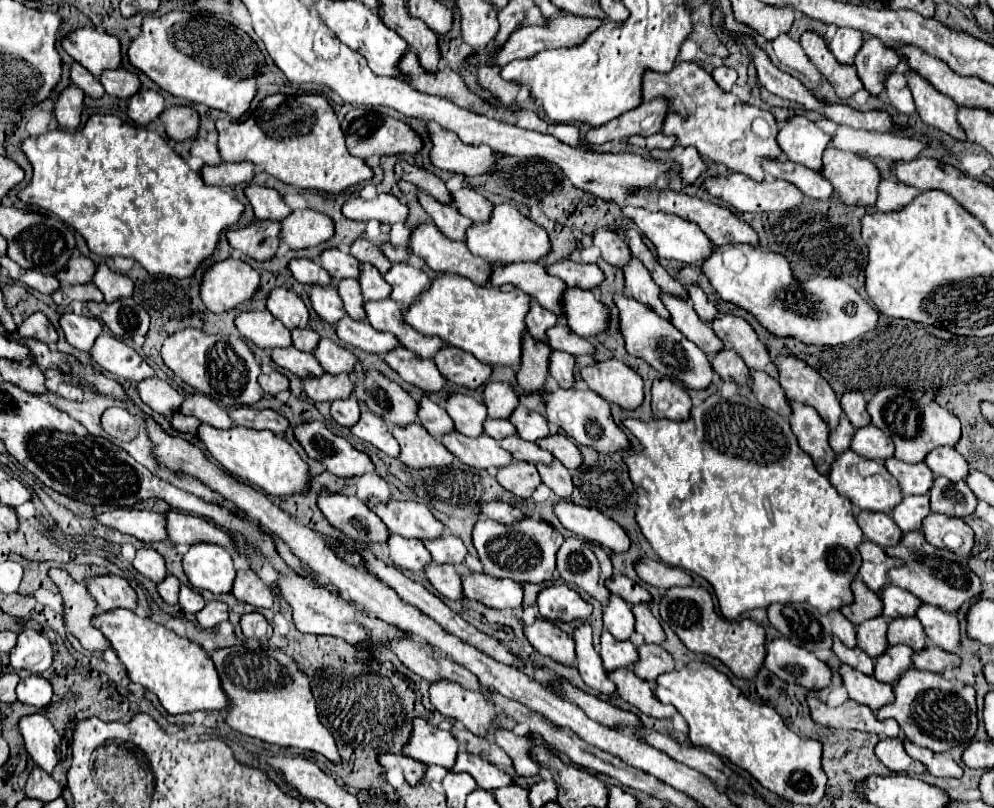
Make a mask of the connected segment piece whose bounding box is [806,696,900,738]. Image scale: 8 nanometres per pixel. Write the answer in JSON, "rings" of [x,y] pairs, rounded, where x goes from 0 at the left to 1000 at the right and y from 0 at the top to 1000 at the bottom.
{"rings":[[[811,864],[817,891],[823,894],[825,899],[835,899],[835,901],[857,901],[857,903],[867,903],[867,906],[879,906],[885,913],[905,911],[905,899],[901,891],[889,891],[885,894],[879,881],[873,874],[867,874],[859,866],[849,869],[843,876],[831,874],[825,864]]]}

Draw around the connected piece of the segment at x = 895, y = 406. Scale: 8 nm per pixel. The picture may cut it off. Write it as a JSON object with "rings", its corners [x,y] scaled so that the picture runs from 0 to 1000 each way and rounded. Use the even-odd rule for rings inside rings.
{"rings":[[[887,480],[879,488],[879,493],[871,500],[871,507],[877,517],[877,525],[899,545],[899,564],[911,572],[926,572],[936,559],[936,554],[944,552],[962,552],[966,545],[966,520],[956,512],[952,505],[944,502],[930,485],[915,485],[909,480]]]}

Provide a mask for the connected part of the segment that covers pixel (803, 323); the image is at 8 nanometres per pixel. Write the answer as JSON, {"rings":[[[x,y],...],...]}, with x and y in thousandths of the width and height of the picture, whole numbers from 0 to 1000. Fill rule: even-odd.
{"rings":[[[740,302],[740,314],[732,312],[738,304],[718,307],[716,317],[706,327],[706,337],[712,342],[714,351],[722,361],[722,366],[751,386],[755,386],[775,413],[783,418],[801,418],[809,426],[825,426],[825,428],[843,428],[859,421],[861,416],[877,408],[883,396],[883,386],[849,347],[841,344],[813,344],[809,349],[801,347],[795,332],[795,324],[779,312],[757,307],[755,302]]]}

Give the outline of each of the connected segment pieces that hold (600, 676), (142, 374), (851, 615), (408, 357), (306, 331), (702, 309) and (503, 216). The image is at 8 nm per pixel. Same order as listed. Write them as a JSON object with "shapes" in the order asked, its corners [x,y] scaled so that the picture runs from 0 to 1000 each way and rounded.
{"shapes":[[[[584,770],[577,777],[575,790],[579,795],[579,824],[584,829],[586,842],[594,851],[600,851],[602,856],[616,859],[620,851],[618,851],[616,842],[610,837],[610,829],[604,819],[604,812],[596,800],[596,775],[592,770]]],[[[101,413],[97,418],[91,433],[91,443],[105,458],[131,473],[141,473],[155,465],[155,458],[149,453],[149,448],[145,448],[143,441],[135,436],[135,431],[113,413]]],[[[865,715],[857,718],[855,730],[859,735],[859,745],[855,750],[847,750],[845,757],[857,770],[857,772],[867,772],[873,765],[881,765],[887,760],[887,743],[881,733],[877,733]]],[[[400,428],[394,436],[390,436],[386,446],[404,465],[404,470],[425,480],[427,485],[443,485],[449,478],[449,470],[443,465],[439,450],[435,450],[435,446],[423,443],[410,431]]],[[[298,406],[298,408],[294,408],[294,426],[298,428],[298,431],[302,431],[302,433],[310,433],[310,436],[316,436],[316,428],[320,426],[320,421],[322,421],[322,416],[316,411],[316,408],[312,408],[312,406]]],[[[694,351],[692,354],[692,369],[696,371],[696,379],[698,379],[698,384],[702,386],[702,391],[708,396],[708,399],[716,399],[716,394],[720,394],[720,391],[724,391],[724,386],[722,386],[722,381],[720,381],[720,376],[718,374],[714,374],[712,369],[710,369],[710,364],[706,361],[706,356],[702,354],[702,351]]],[[[497,252],[495,265],[489,275],[475,275],[469,287],[469,300],[475,314],[487,322],[507,322],[511,324],[539,324],[553,312],[553,297],[547,282],[537,277],[533,270],[521,262],[515,252]]]]}

